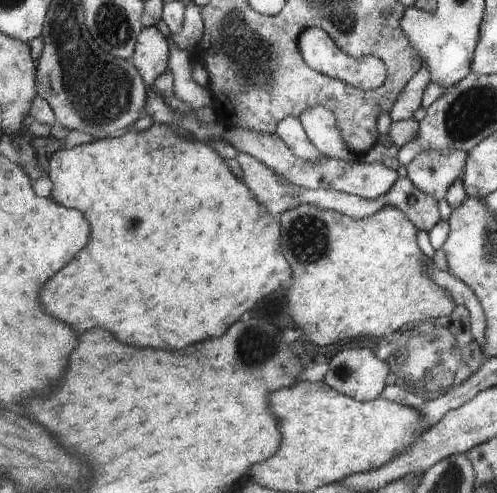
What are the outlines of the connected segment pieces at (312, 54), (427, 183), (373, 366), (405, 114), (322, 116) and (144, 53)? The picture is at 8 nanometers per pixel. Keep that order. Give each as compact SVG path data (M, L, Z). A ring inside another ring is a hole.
M307 28L300 34L300 52L311 70L346 82L350 86L362 88L364 92L380 88L386 80L387 70L382 60L370 55L362 56L358 60L346 56L322 28Z
M424 150L405 168L410 182L424 192L442 200L448 188L465 172L467 152L460 150Z
M368 348L338 352L328 363L324 382L342 394L368 402L380 397L388 384L389 366Z
M423 62L422 68L410 78L410 82L398 94L398 98L396 98L396 102L394 102L392 110L390 110L390 117L394 122L413 118L416 110L422 107L421 98L430 82L428 66L426 66L426 62Z
M318 104L318 106L306 108L298 118L306 136L320 154L343 161L358 160L357 154L344 142L342 132L336 124L334 112L330 108L324 108Z
M158 26L145 27L137 46L133 60L136 68L142 72L146 84L152 87L158 78L162 78L171 65L170 40L162 34Z

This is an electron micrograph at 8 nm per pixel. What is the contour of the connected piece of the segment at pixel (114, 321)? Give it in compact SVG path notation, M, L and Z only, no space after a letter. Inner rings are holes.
M168 124L154 125L148 130L131 130L123 132L117 136L97 139L91 143L84 143L73 149L59 150L51 160L49 166L49 178L53 181L52 196L66 206L78 208L86 212L86 218L92 224L92 240L86 246L86 252L74 260L66 270L62 270L46 288L42 290L42 304L44 310L58 318L68 322L74 330L86 332L90 328L104 328L116 334L116 338L124 344L136 346L136 348L162 348L162 350L184 350L192 344L202 342L204 338L210 336L224 336L228 328L252 306L268 296L274 290L280 290L286 280L290 280L290 264L282 254L278 254L278 238L280 238L280 228L278 222L272 214L268 214L262 204L256 200L254 192L236 174L230 170L226 163L226 158L222 158L206 141L186 138L179 135Z

